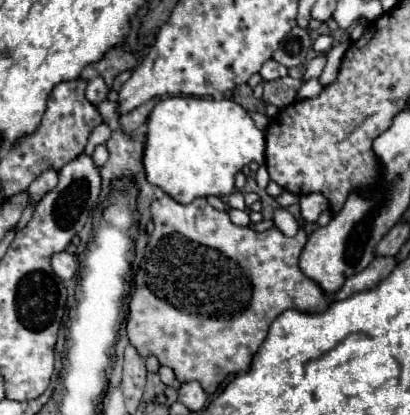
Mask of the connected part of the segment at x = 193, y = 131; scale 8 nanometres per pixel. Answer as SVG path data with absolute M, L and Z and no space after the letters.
M171 96L161 100L149 114L147 124L147 146L145 146L145 172L147 180L181 204L189 204L201 196L227 196L235 190L235 174L243 170L249 162L265 164L265 132L261 132L249 112L237 104L233 98L213 100L195 96Z

